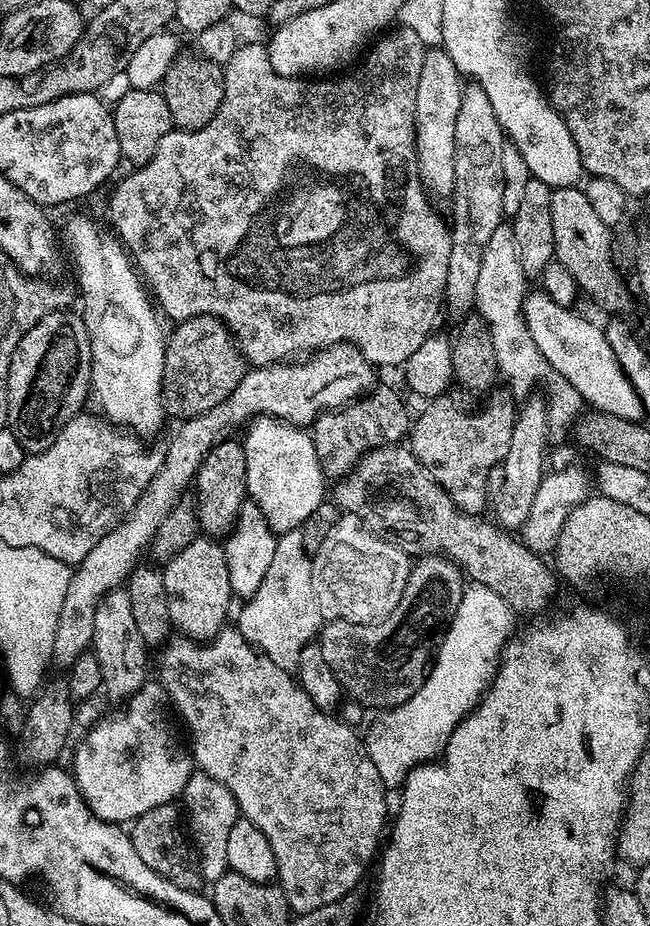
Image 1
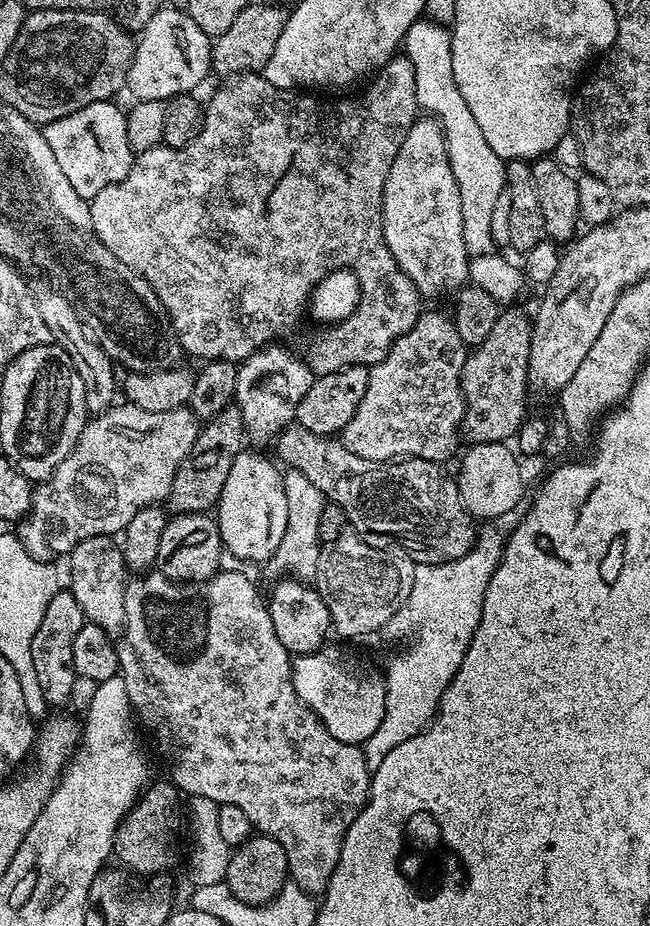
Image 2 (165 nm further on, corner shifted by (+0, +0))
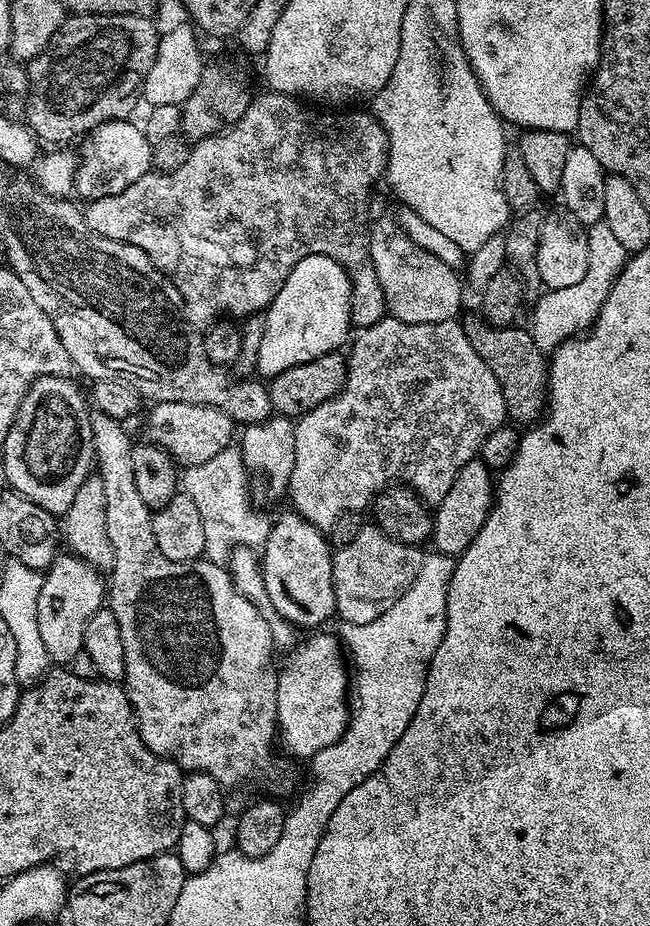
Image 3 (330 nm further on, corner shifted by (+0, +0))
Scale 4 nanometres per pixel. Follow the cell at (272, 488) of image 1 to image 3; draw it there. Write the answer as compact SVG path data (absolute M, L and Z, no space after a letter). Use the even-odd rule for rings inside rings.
M322 254L302 258L290 270L290 278L286 278L263 317L266 332L262 334L262 346L258 346L256 363L261 377L277 376L290 366L302 366L302 362L314 362L322 354L343 349L352 324L352 283L346 270L334 258Z

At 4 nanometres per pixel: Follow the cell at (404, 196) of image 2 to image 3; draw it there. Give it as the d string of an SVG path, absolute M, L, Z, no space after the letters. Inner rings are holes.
M391 219L380 220L371 225L368 245L370 246L370 258L374 262L374 270L378 274L378 282L382 286L382 294L384 295L384 306L387 315L398 318L402 322L442 322L443 320L454 320L461 315L460 312L460 284L462 288L462 280L458 275L457 269L446 266L446 262L442 262L434 254L426 254L426 250L422 250L422 246L414 246L414 242L410 242L410 238L406 238L406 234L400 231L399 227Z

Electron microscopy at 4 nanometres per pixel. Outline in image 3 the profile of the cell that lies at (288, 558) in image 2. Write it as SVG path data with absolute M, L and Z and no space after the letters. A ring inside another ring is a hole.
M385 315L384 319L379 320L374 326L361 328L355 333L350 347L346 352L348 361L348 377L342 386L342 390L334 398L322 402L314 410L310 410L305 416L299 417L295 421L294 427L294 470L290 474L288 483L287 499L292 499L291 507L306 522L310 522L321 530L327 530L334 526L334 518L343 512L364 512L365 509L375 501L381 492L385 491L395 480L401 480L401 485L410 486L411 491L415 492L425 504L437 506L443 502L446 492L454 483L454 478L458 477L458 472L470 461L477 459L480 448L483 446L484 439L494 430L498 430L506 424L508 416L508 403L504 401L504 391L502 386L498 386L498 378L494 378L494 370L478 358L474 351L474 346L470 346L470 338L466 338L464 325L459 319L443 320L442 322L402 322L398 318Z

